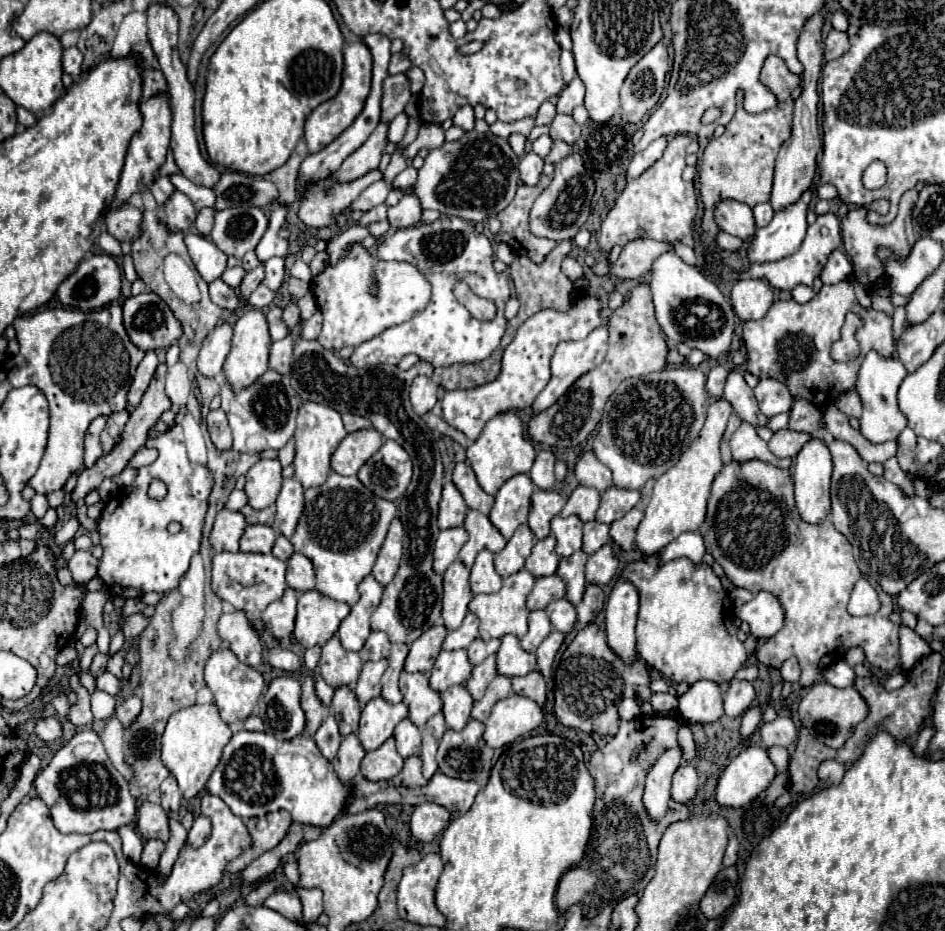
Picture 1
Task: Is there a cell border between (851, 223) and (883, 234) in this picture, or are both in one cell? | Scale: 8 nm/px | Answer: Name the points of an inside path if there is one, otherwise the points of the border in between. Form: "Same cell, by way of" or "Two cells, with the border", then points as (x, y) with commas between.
Same cell, by way of (867, 233)

